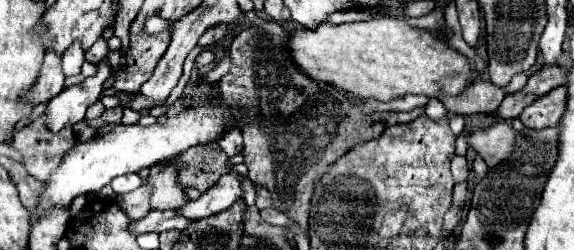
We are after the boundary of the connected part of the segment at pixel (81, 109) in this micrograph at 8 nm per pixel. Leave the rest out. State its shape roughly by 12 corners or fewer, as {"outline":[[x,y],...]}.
{"outline":[[104,60],[84,84],[64,88],[46,104],[46,128],[58,134],[84,120],[110,76]]}

